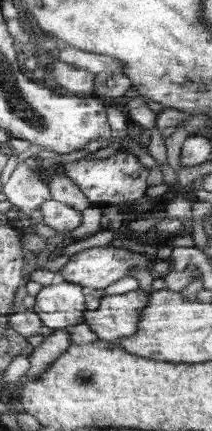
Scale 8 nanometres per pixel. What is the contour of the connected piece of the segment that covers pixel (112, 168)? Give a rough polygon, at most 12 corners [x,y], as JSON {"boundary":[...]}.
{"boundary":[[127,148],[67,162],[91,203],[128,209],[149,168]]}

